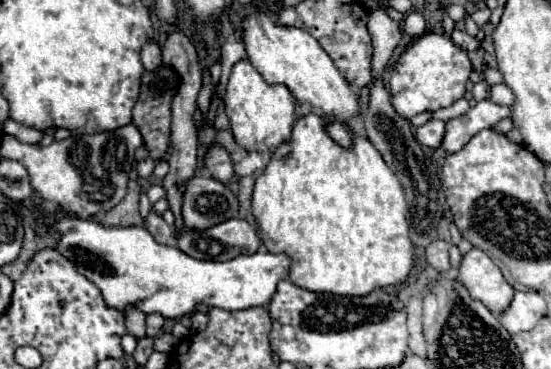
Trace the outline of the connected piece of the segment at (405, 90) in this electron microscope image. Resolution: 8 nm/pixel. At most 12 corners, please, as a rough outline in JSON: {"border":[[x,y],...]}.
{"border":[[423,34],[389,80],[403,118],[465,94],[471,60],[451,38]]}

